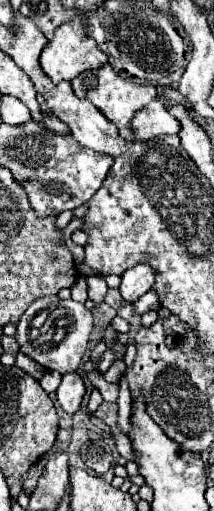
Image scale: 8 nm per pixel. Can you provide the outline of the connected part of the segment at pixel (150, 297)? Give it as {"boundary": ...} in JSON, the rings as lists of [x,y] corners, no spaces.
{"boundary":[[[148,291],[146,295],[142,295],[142,297],[134,303],[134,309],[136,309],[138,315],[140,315],[140,313],[146,313],[146,311],[150,311],[150,309],[158,311],[158,309],[160,309],[160,301],[158,301],[156,291]]]}

